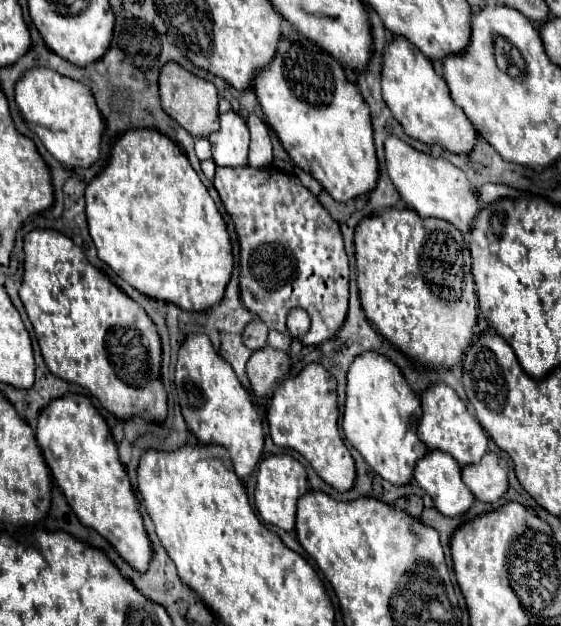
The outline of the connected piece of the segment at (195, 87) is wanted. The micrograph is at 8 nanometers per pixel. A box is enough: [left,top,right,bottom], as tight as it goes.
[159,63,219,137]

